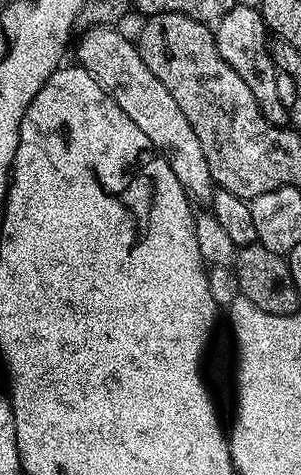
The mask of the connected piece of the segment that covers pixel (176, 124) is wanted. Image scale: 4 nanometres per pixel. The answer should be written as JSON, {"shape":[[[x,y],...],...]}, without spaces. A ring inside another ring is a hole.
{"shape":[[[115,26],[89,27],[83,32],[80,44],[76,47],[75,62],[102,85],[102,89],[116,102],[118,109],[150,137],[150,145],[159,151],[162,158],[174,169],[174,177],[184,186],[189,200],[197,204],[207,204],[211,200],[214,184],[210,165],[206,161],[206,153],[202,153],[202,144],[194,134],[190,121],[182,114],[182,108],[170,97],[166,85],[146,69],[146,61],[142,61],[140,48],[133,40],[122,37]]]}

